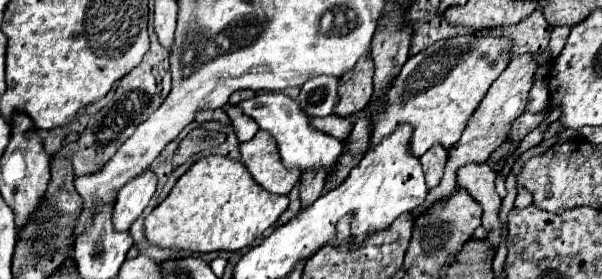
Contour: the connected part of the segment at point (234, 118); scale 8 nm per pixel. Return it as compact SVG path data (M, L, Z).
M227 104L223 110L231 118L231 124L233 124L233 130L235 130L235 136L237 136L239 142L245 142L245 140L253 138L253 134L259 130L259 126L253 122L253 118L249 118L247 114L243 114L241 108Z

